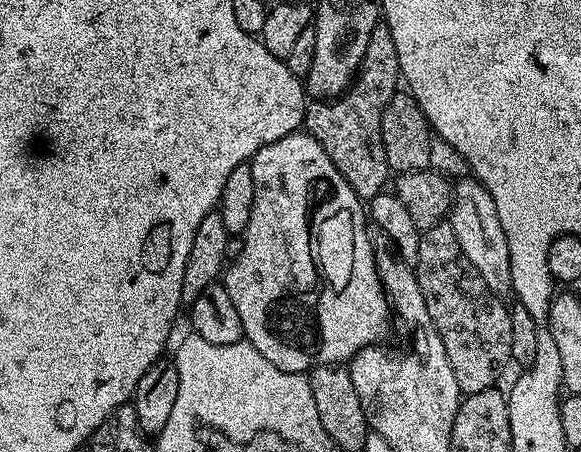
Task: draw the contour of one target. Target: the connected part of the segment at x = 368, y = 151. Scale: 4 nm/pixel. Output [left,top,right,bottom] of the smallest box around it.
[305,22,401,202]

